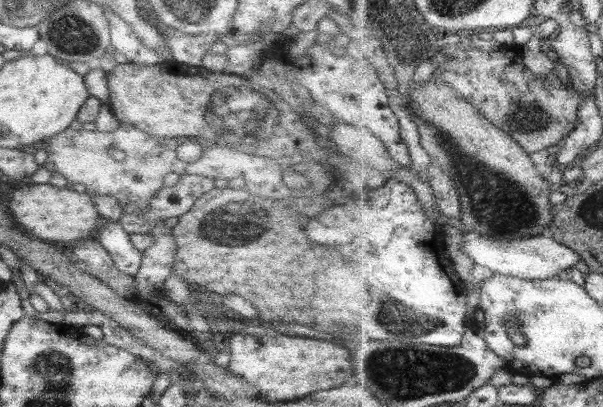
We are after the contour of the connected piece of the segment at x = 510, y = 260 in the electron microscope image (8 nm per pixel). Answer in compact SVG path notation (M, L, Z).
M463 234L462 249L475 264L486 266L493 273L500 273L526 280L546 280L565 275L565 270L574 268L583 260L576 250L556 241L551 234L522 240L492 240L480 234Z

